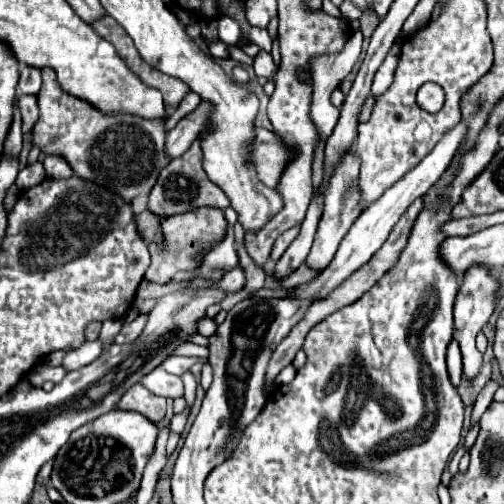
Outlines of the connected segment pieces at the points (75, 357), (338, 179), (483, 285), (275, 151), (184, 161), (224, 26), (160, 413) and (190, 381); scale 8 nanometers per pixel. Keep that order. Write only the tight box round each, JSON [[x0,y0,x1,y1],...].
[[62,339,102,371],[306,153,360,271],[454,267,498,381],[250,127,288,187],[148,139,230,217],[218,17,242,45],[118,383,166,423],[182,371,196,405]]

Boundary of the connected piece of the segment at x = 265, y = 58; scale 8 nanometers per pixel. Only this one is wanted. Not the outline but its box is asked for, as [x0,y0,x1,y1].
[254,49,274,77]

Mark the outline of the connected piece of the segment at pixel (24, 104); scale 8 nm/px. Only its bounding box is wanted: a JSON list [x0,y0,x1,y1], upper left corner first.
[18,95,38,133]

